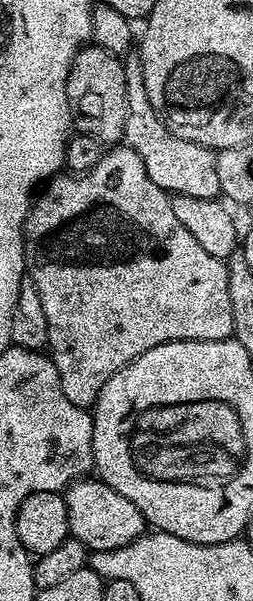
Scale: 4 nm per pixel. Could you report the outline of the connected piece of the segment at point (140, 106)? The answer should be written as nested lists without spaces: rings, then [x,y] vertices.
[[[138,52],[127,54],[123,61],[123,70],[127,96],[127,118],[123,135],[126,144],[137,151],[137,155],[141,155],[141,163],[145,163],[149,179],[153,179],[153,183],[157,183],[157,187],[161,187],[169,195],[189,195],[193,199],[218,198],[220,192],[216,150],[201,147],[201,143],[189,143],[189,139],[181,139],[181,135],[173,135],[173,131],[165,127],[153,103],[149,103],[149,91],[145,91],[143,78],[143,60],[139,58]]]

